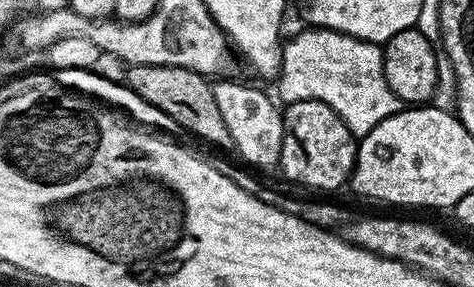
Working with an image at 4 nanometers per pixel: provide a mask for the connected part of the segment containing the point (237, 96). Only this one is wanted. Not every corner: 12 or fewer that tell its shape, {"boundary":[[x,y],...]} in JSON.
{"boundary":[[233,80],[213,85],[231,142],[247,162],[274,168],[282,110]]}

